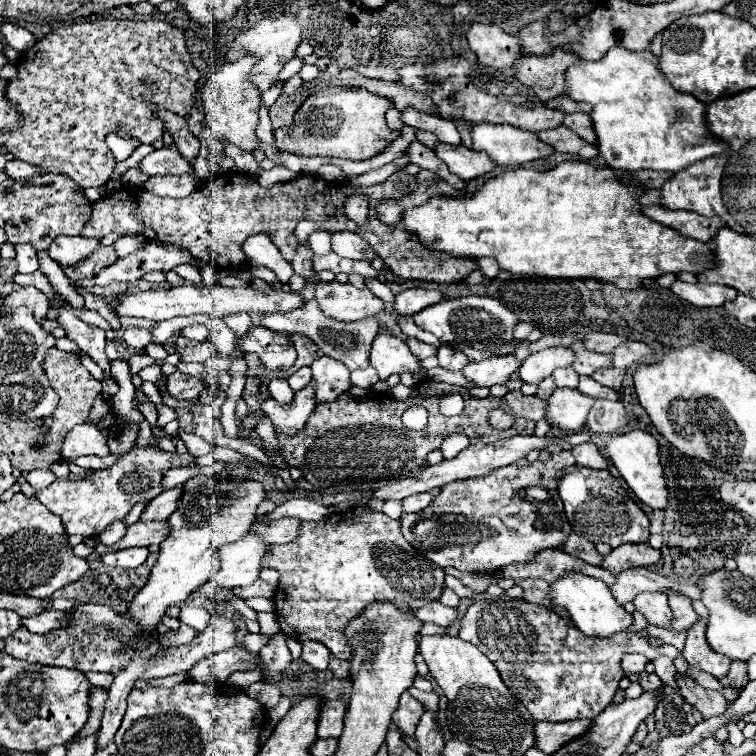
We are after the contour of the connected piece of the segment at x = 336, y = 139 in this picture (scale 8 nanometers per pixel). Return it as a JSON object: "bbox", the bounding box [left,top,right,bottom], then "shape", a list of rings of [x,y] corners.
{"bbox":[274,90,398,160],"shape":[[[338,90],[338,92],[314,92],[296,110],[294,124],[274,130],[276,146],[282,152],[296,156],[330,156],[346,160],[366,160],[384,150],[386,142],[392,142],[398,132],[386,126],[384,114],[392,104],[386,98],[374,96],[366,90]]]}

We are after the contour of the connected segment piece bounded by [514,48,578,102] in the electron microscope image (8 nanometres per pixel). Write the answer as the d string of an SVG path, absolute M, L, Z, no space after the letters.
M554 48L544 56L522 56L514 64L514 76L522 84L532 86L534 94L546 102L564 94L564 72L574 60L578 60L576 54L560 48Z

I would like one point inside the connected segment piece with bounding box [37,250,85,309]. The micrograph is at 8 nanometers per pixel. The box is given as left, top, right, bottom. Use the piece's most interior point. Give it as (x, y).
(53, 271)

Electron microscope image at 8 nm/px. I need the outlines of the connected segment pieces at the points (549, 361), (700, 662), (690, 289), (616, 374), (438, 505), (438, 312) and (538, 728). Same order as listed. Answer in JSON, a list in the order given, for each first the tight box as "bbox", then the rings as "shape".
[{"bbox":[518,346,574,384],"shape":[[[564,346],[546,348],[536,354],[530,354],[522,362],[518,374],[520,374],[522,382],[540,384],[540,380],[548,378],[556,368],[566,368],[572,362],[574,362],[574,352],[570,348],[564,348]]]},{"bbox":[682,620,730,678],"shape":[[[698,620],[690,630],[688,630],[688,638],[686,638],[686,646],[682,650],[684,658],[688,660],[688,664],[692,668],[700,668],[708,674],[712,674],[714,678],[722,678],[728,674],[730,670],[730,658],[714,652],[708,642],[706,642],[706,622]]]},{"bbox":[670,280,738,308],"shape":[[[676,280],[670,288],[676,296],[680,296],[682,300],[688,300],[690,304],[698,306],[698,308],[710,308],[710,306],[722,306],[724,302],[734,300],[734,296],[738,294],[734,288],[730,286],[722,286],[722,284],[688,284],[682,280]]]},{"bbox":[592,368,624,390],"shape":[[[600,368],[592,374],[592,378],[596,382],[600,382],[602,386],[608,386],[612,390],[620,390],[622,376],[624,376],[624,370],[620,370],[620,368]]]},{"bbox":[400,450,574,572],"shape":[[[562,450],[550,454],[546,462],[528,462],[526,458],[520,458],[518,462],[498,468],[486,476],[446,484],[428,508],[400,516],[402,534],[414,548],[418,548],[418,552],[428,554],[428,558],[442,568],[452,566],[462,572],[496,572],[506,564],[532,560],[534,552],[542,548],[560,548],[562,540],[566,540],[572,530],[558,496],[558,476],[570,466],[574,466],[574,458],[570,452]]]},{"bbox":[414,296,518,350],"shape":[[[466,296],[454,300],[442,300],[414,316],[418,328],[432,332],[440,342],[462,342],[478,350],[492,350],[512,338],[512,330],[518,324],[518,316],[510,312],[502,302],[488,296]]]},{"bbox":[534,720,590,754],"shape":[[[566,720],[566,722],[534,722],[534,748],[550,754],[554,748],[560,748],[566,744],[566,740],[572,740],[574,736],[586,732],[590,726],[590,720]]]}]

